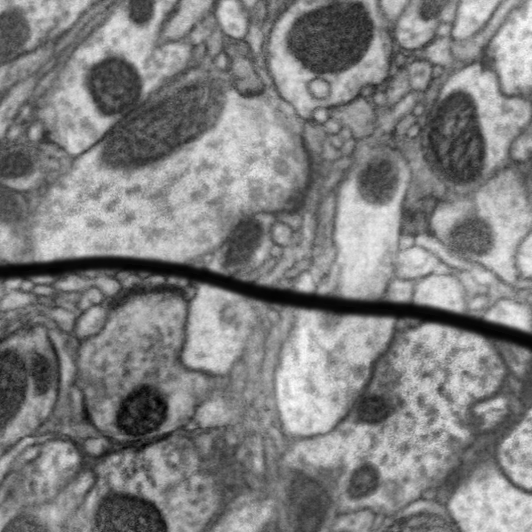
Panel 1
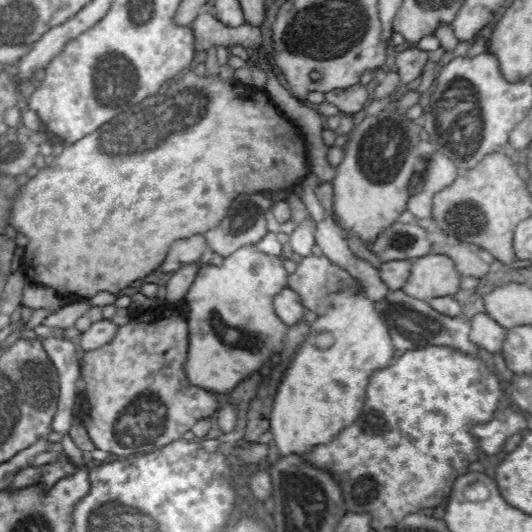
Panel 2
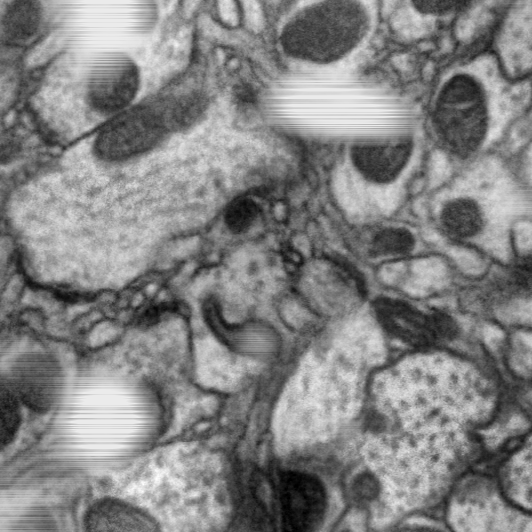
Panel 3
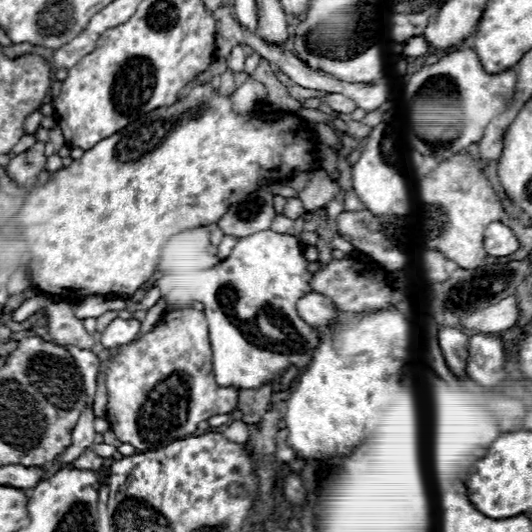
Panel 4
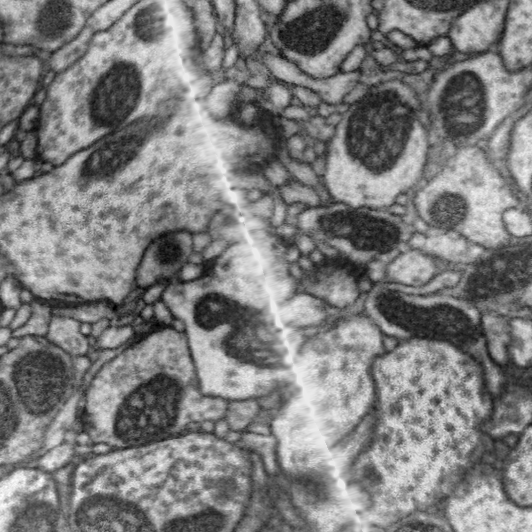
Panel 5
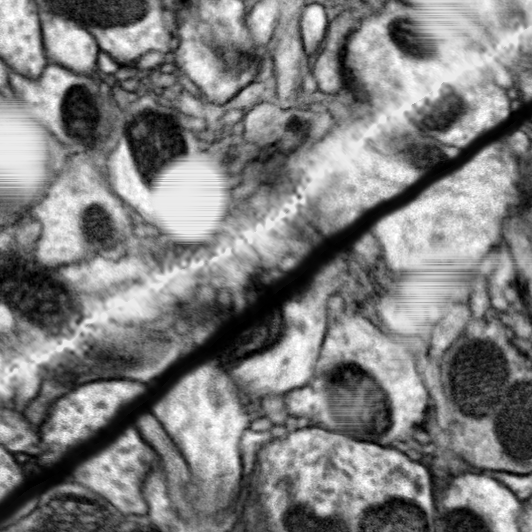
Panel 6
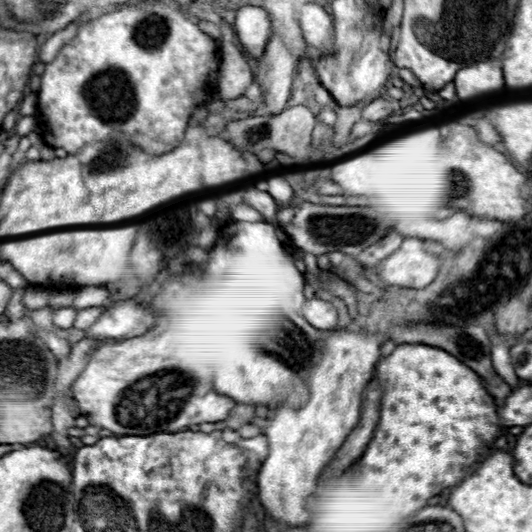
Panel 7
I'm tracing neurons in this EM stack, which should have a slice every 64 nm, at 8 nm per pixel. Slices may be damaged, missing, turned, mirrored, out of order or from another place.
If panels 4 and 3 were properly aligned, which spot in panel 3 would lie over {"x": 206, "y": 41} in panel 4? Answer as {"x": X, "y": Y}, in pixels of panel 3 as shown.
{"x": 186, "y": 43}

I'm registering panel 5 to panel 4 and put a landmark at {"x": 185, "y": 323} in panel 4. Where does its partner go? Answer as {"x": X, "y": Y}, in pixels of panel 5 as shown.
{"x": 165, "y": 338}

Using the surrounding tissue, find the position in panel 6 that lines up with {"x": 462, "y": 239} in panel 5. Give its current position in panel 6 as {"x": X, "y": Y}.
{"x": 81, "y": 260}

